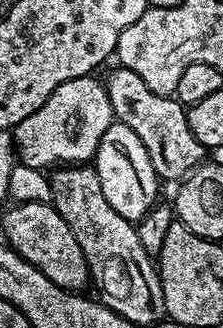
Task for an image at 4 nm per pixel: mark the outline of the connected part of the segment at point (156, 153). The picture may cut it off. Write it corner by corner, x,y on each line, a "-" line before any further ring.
126,68
109,72
104,81
104,90
108,92
113,118
119,124
130,127
130,131
142,139
142,147
146,147
150,163
154,163
154,171
161,182
179,182
205,160
204,145
194,139
185,106
175,96
163,97
150,91
150,87
146,87
146,83
142,83
134,71

